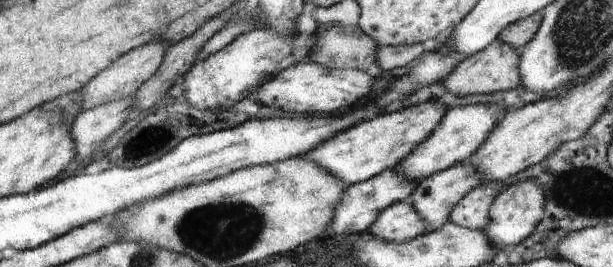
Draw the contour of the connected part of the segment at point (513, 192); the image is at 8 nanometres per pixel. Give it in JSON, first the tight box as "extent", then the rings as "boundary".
{"extent":[483,179,544,251],"boundary":[[[532,179],[509,184],[490,205],[490,223],[483,229],[486,237],[492,241],[494,247],[502,251],[508,245],[515,245],[524,241],[536,226],[542,221],[544,215],[544,191]]]}

